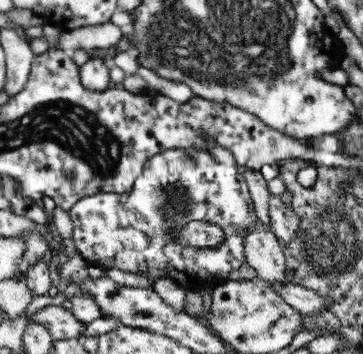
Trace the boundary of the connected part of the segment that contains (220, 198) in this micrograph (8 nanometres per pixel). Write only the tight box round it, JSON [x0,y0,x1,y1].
[67,145,260,293]

